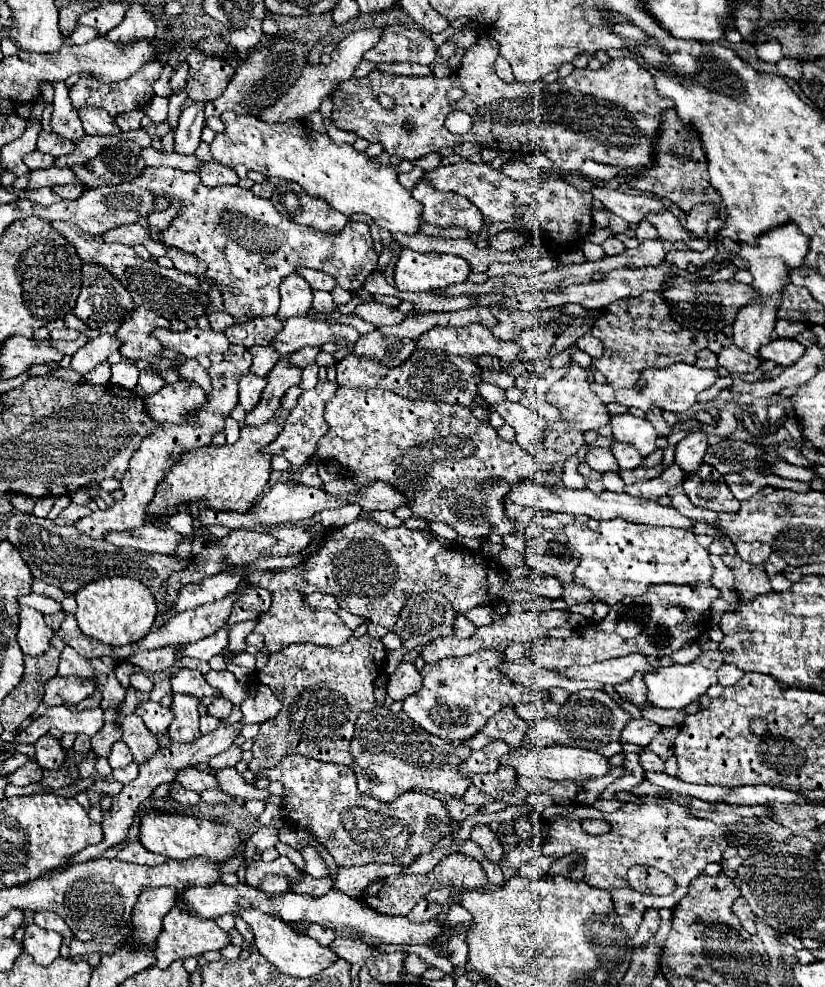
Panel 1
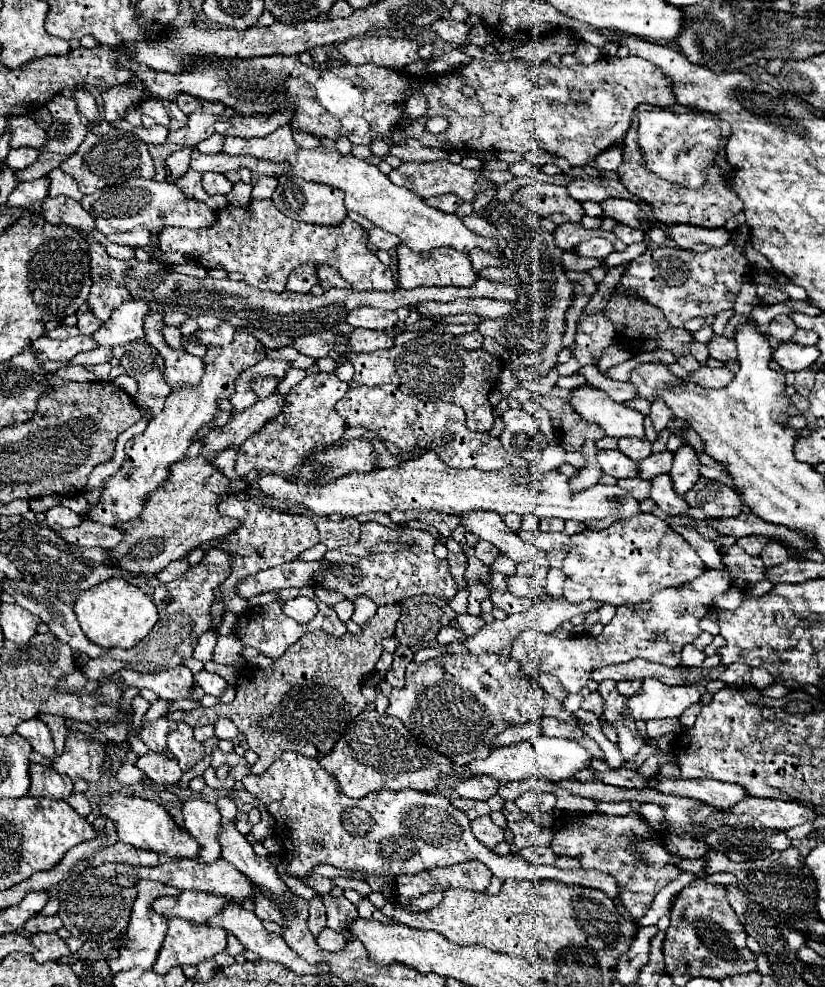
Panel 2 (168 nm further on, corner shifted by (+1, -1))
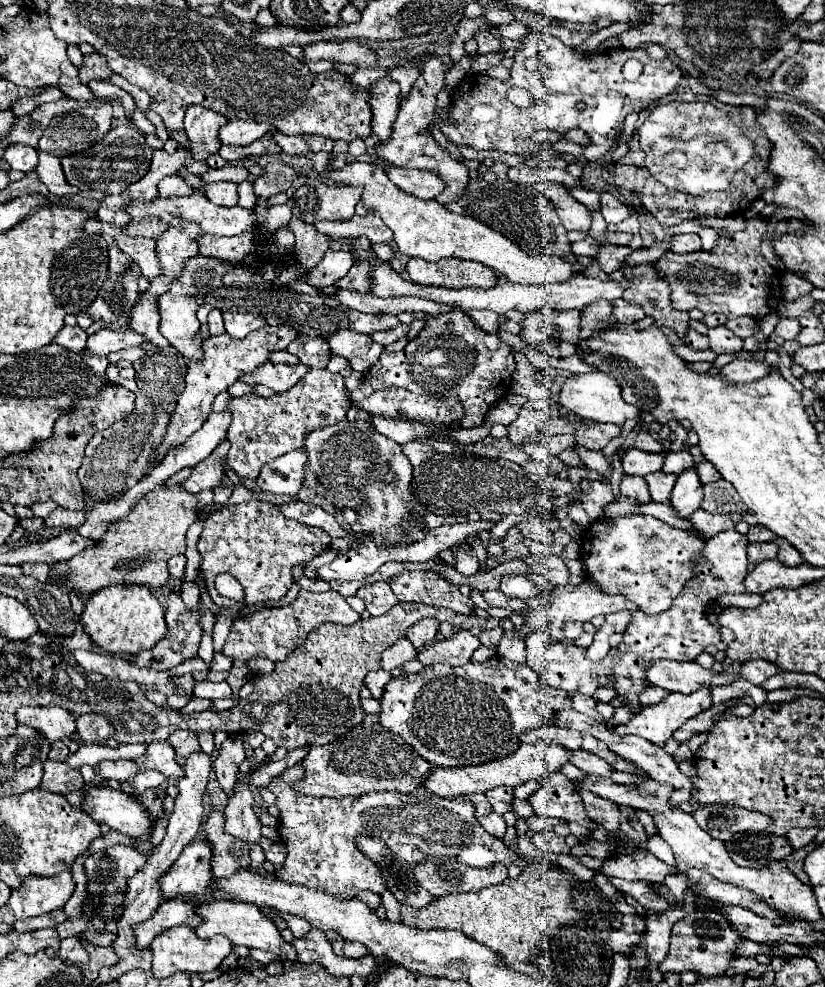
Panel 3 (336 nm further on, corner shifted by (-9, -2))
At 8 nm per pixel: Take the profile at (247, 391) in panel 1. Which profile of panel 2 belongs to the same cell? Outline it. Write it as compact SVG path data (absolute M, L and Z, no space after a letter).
M259 377L259 379L251 381L251 389L255 391L255 395L259 399L269 397L275 391L275 387L277 387L277 379L271 379L271 377Z

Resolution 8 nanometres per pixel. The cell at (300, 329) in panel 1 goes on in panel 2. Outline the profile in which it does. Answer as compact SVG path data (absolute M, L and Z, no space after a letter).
M319 333L319 335L303 335L295 339L293 347L307 357L319 359L319 357L325 357L333 349L335 343L337 339L333 337L333 333Z

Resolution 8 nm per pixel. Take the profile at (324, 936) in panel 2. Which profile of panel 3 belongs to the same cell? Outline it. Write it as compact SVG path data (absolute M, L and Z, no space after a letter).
M345 942L345 948L343 948L343 954L347 958L361 958L365 954L369 954L369 950L357 942Z

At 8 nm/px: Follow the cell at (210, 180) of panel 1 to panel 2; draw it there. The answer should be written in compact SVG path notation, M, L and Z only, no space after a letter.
M203 173L203 189L209 195L227 195L233 183L223 173Z

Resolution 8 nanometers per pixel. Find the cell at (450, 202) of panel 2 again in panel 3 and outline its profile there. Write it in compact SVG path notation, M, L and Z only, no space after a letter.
M433 56L425 62L423 66L423 74L415 80L411 92L399 102L399 112L397 112L397 118L393 122L393 132L389 136L389 140L385 142L377 142L375 146L375 154L387 162L391 162L393 166L399 166L399 168L423 168L423 170L431 170L433 174L441 176L441 180L445 182L445 188L443 192L435 198L439 204L447 204L447 202L453 202L463 190L465 190L465 184L469 180L469 170L467 166L463 166L461 162L457 162L445 148L441 148L429 126L435 118L435 106L437 106L437 92L443 88L445 84L445 72L443 72L443 62L441 58Z

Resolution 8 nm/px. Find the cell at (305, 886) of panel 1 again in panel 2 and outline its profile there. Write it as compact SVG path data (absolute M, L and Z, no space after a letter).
M315 895L311 901L309 901L309 919L307 919L307 925L309 925L309 931L313 935L317 935L321 929L325 929L325 905L323 905L323 897L321 895Z

